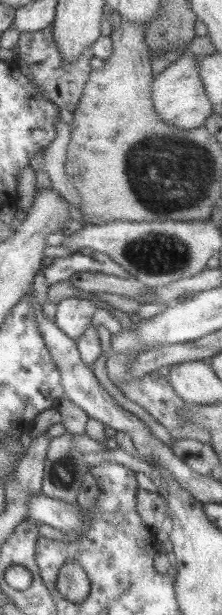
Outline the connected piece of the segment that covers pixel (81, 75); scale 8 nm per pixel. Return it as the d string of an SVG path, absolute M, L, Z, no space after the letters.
M53 24L38 32L23 32L18 48L18 60L32 77L34 84L39 89L39 94L41 93L40 95L43 98L54 101L69 112L75 111L79 107L81 99L83 99L85 85L87 85L93 73L91 49L85 55L81 55L76 61L68 63L61 54L61 50L59 50L57 40L55 40Z

